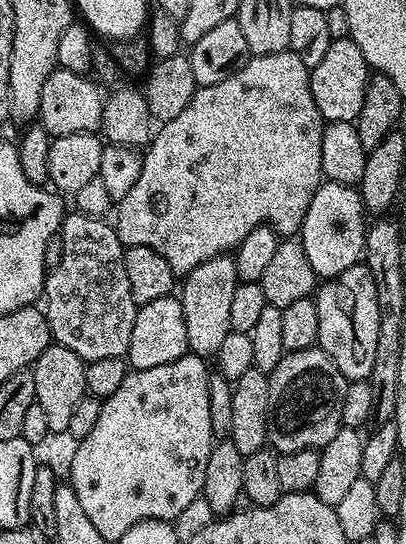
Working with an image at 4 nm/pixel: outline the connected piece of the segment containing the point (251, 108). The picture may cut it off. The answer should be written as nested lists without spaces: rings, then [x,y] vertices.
[[[279,51],[269,55],[257,55],[249,58],[248,64],[238,73],[226,77],[226,81],[218,81],[218,85],[210,85],[197,89],[190,105],[178,113],[170,122],[163,124],[153,134],[151,143],[148,144],[142,155],[142,173],[138,173],[138,181],[126,193],[126,197],[118,200],[115,208],[117,219],[114,226],[118,238],[124,247],[134,245],[146,245],[146,249],[154,249],[154,253],[162,253],[170,265],[170,269],[178,277],[183,277],[192,272],[195,267],[202,265],[202,261],[208,261],[219,255],[227,255],[235,252],[240,242],[255,227],[269,226],[276,230],[281,237],[292,237],[297,234],[306,217],[306,209],[310,209],[310,201],[314,201],[314,193],[322,182],[322,133],[326,122],[318,113],[318,105],[314,105],[314,97],[310,93],[310,81],[308,80],[310,68],[302,65],[294,52]]]

